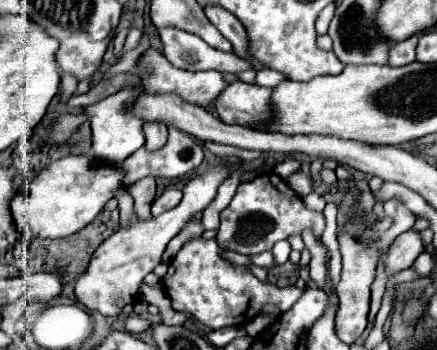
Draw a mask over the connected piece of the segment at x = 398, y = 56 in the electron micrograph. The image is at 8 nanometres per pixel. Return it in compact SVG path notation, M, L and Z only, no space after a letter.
M410 37L402 43L396 43L390 47L390 59L388 59L388 65L390 67L402 67L402 65L408 65L416 59L416 43L418 43L418 37Z

